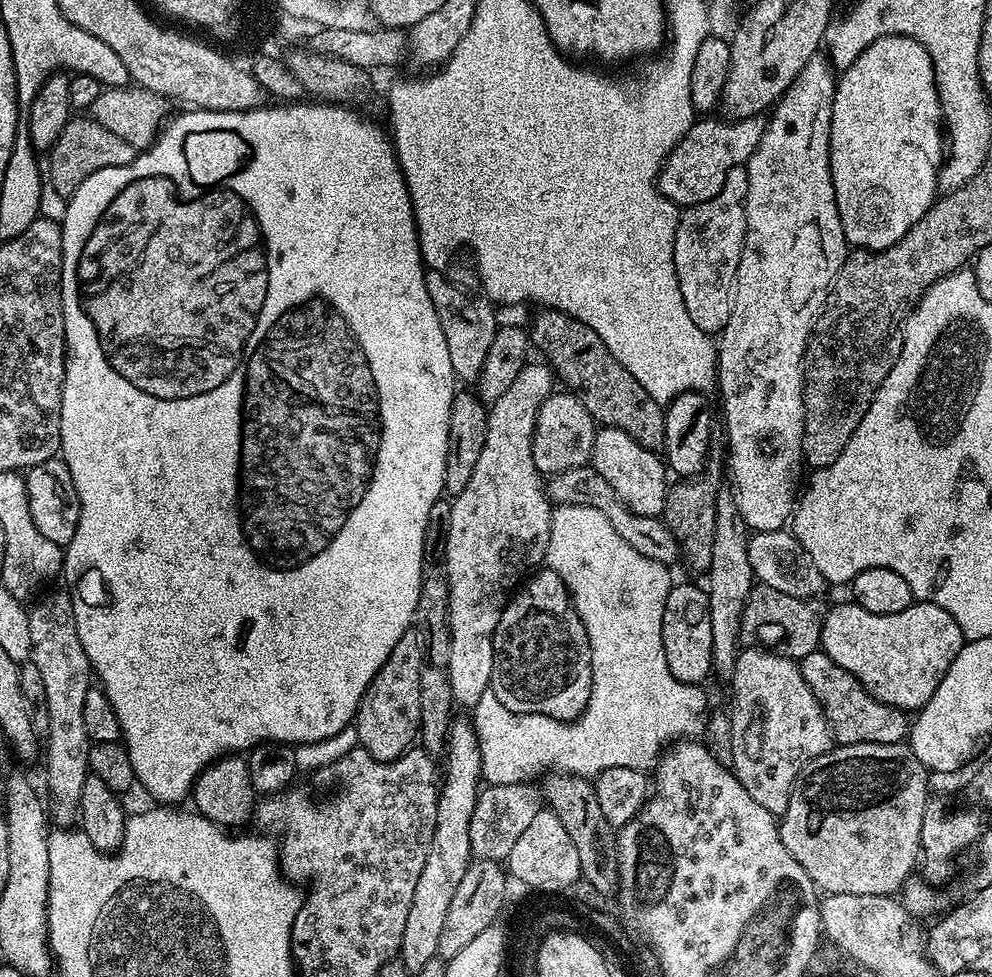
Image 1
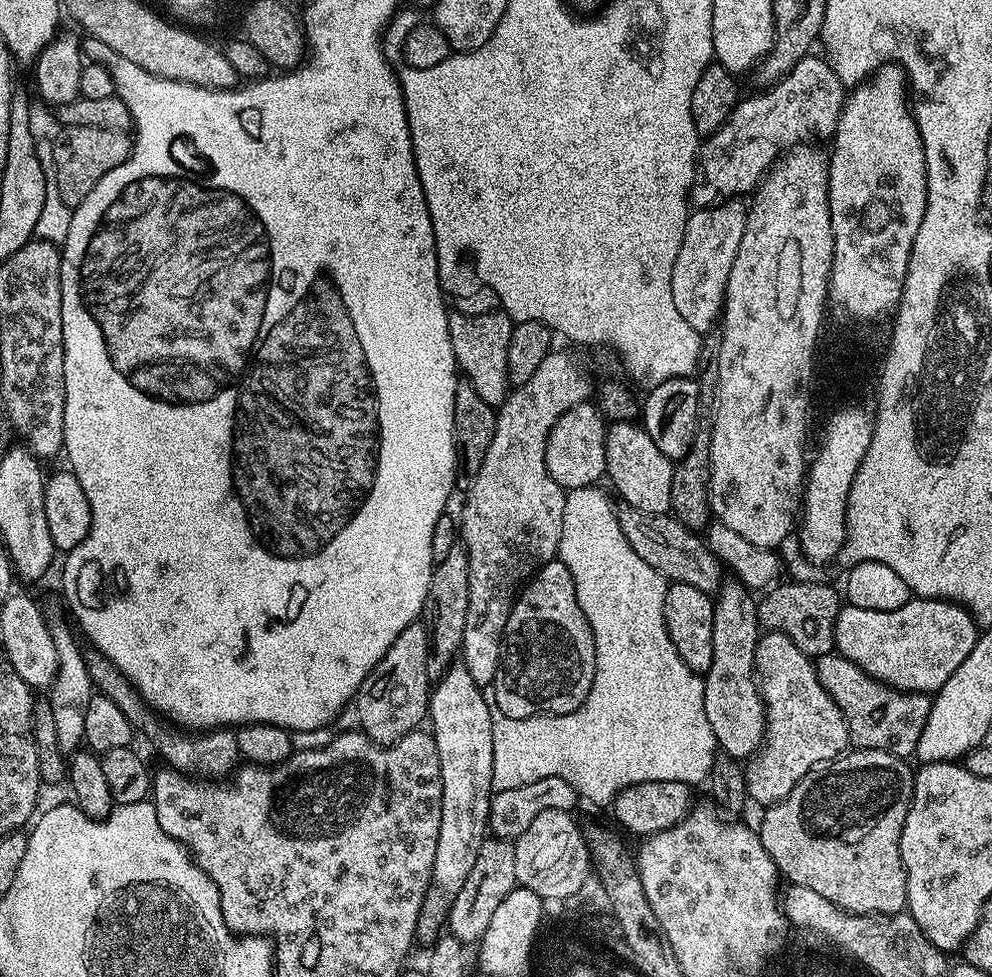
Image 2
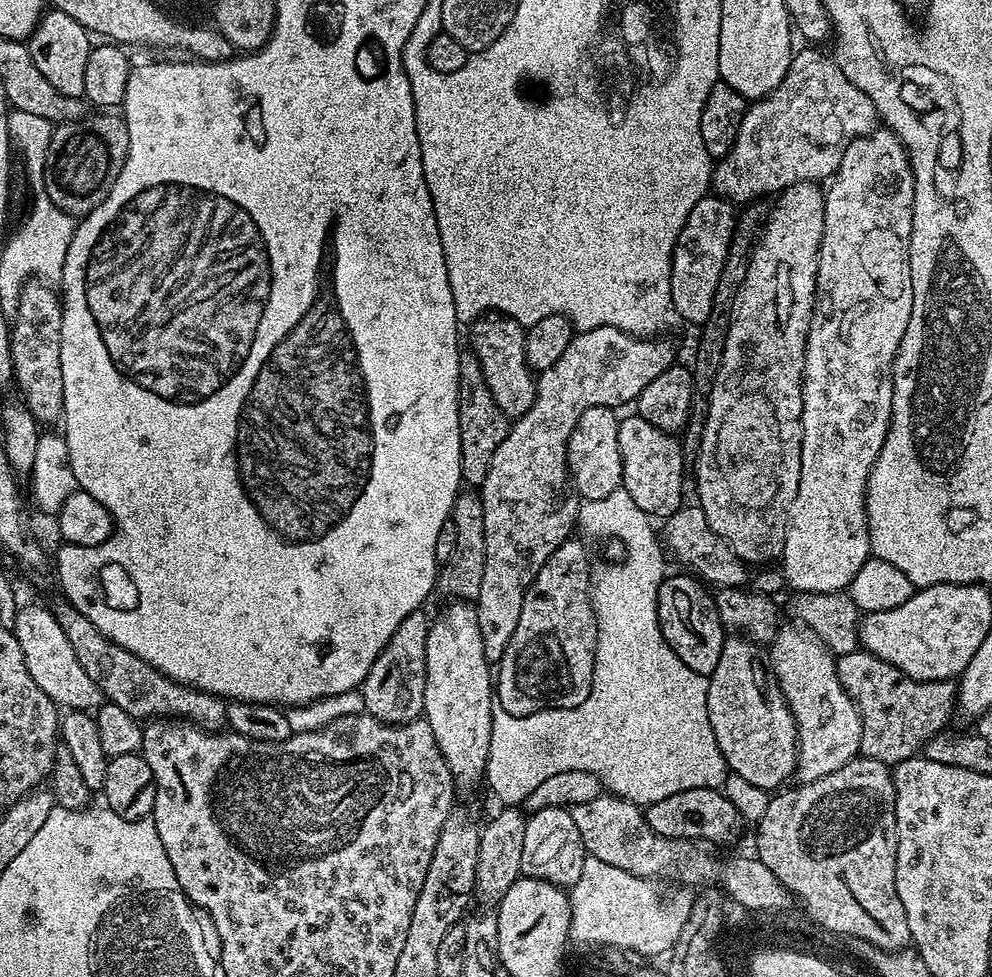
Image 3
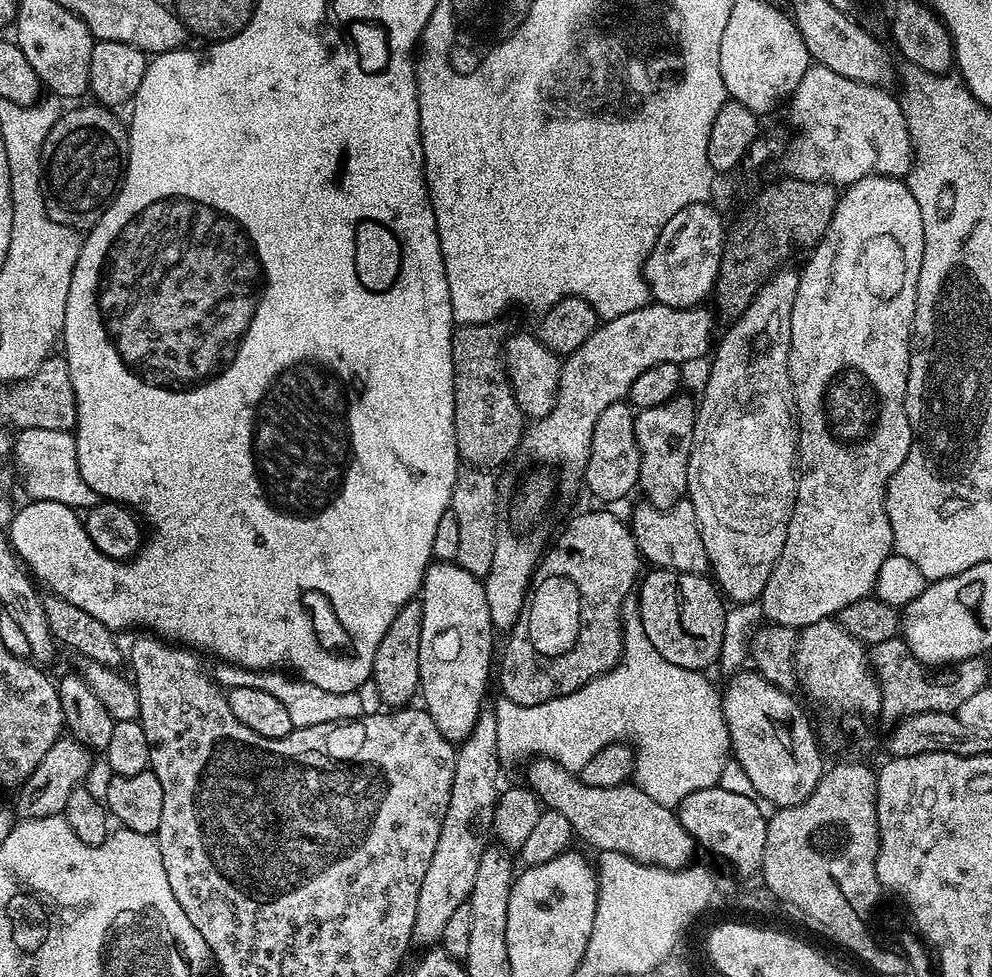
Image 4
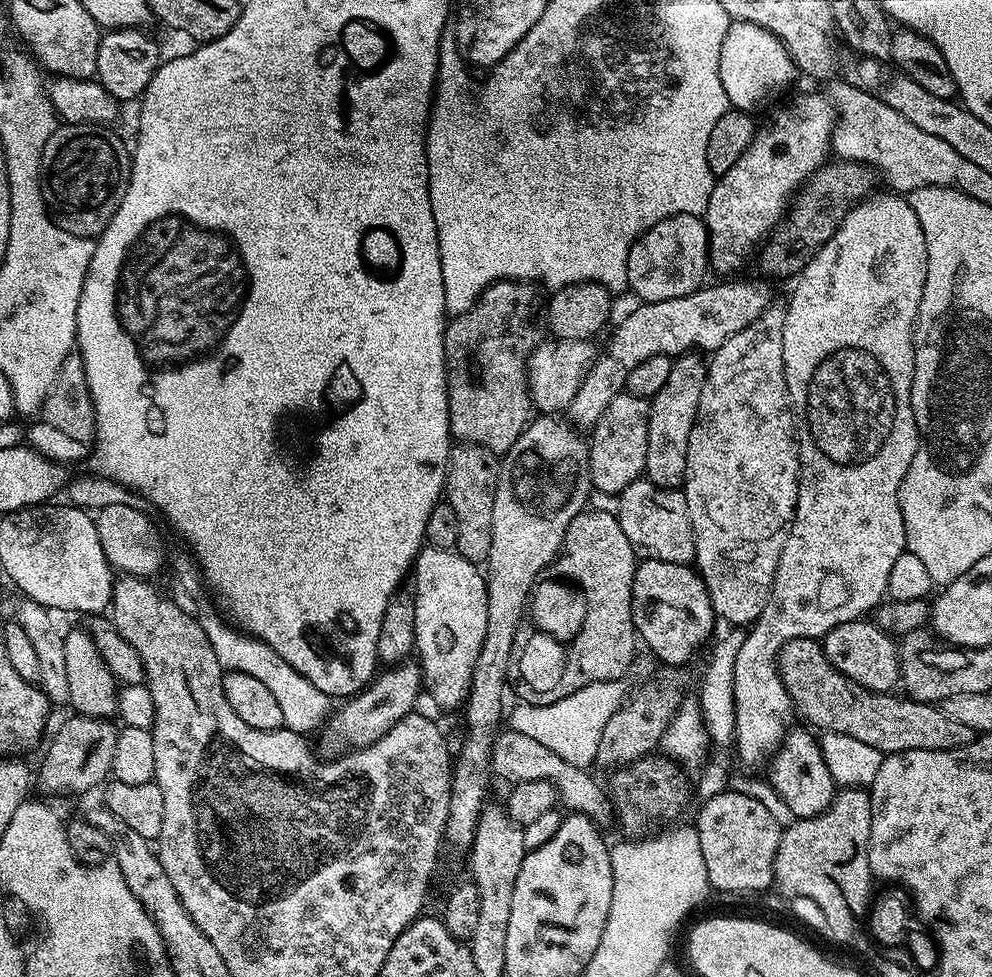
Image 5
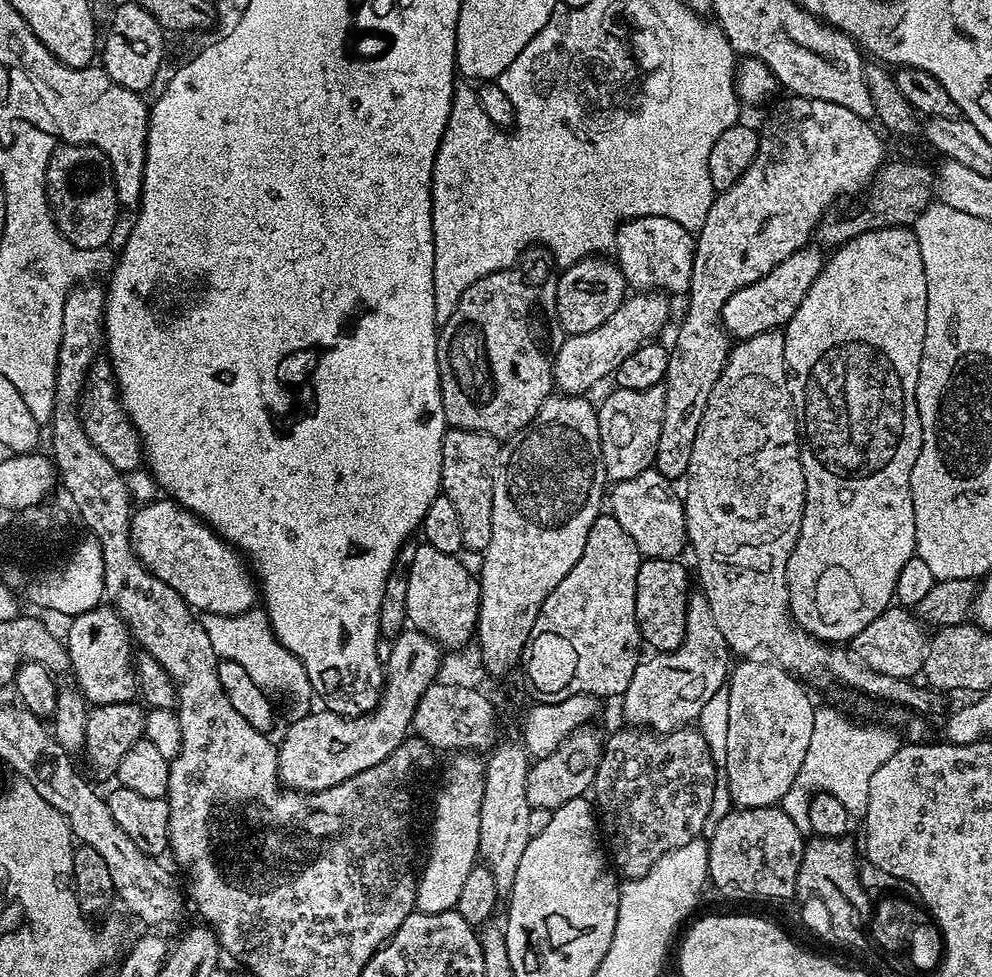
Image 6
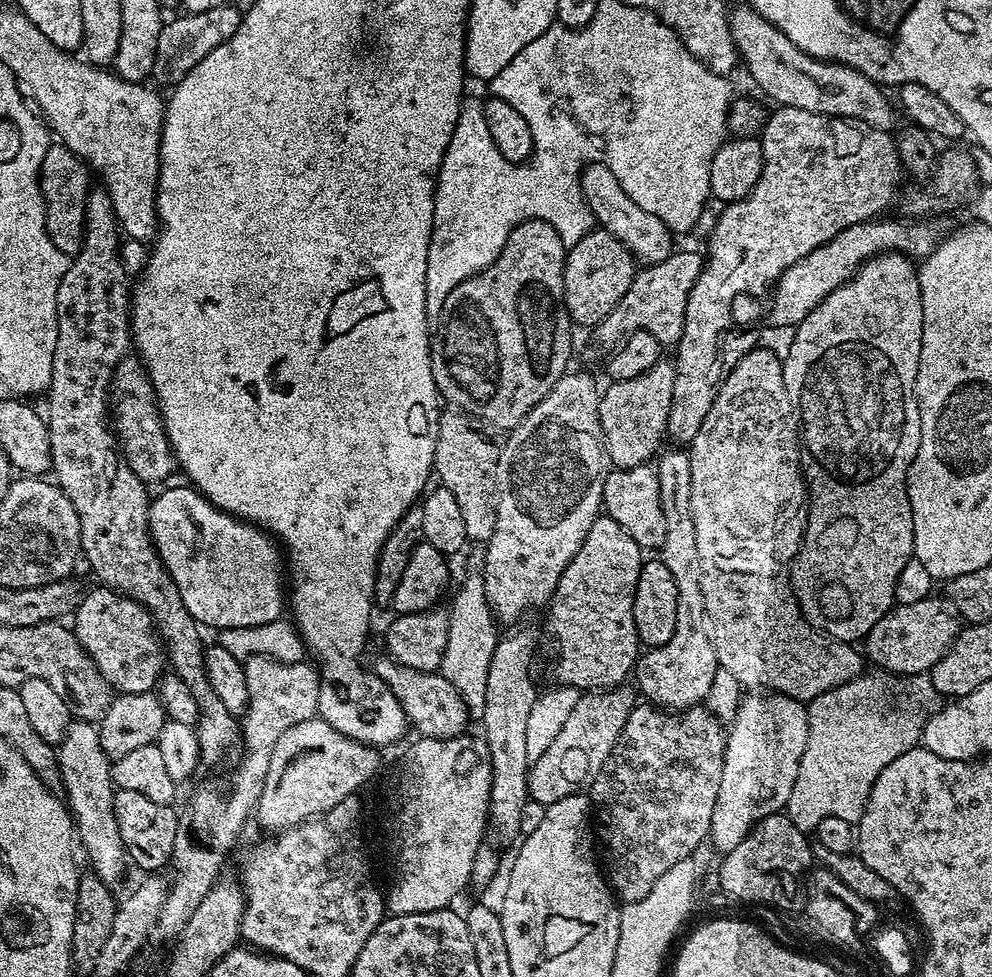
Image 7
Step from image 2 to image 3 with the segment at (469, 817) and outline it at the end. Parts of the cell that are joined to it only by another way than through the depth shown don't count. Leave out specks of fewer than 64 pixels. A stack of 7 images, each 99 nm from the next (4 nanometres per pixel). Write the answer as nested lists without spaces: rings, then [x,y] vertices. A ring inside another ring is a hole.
[[[452,602],[440,617],[431,621],[426,638],[426,694],[423,719],[434,730],[434,742],[446,758],[455,783],[472,784],[488,771],[494,672],[488,663],[482,634],[478,630],[476,609],[468,602]]]

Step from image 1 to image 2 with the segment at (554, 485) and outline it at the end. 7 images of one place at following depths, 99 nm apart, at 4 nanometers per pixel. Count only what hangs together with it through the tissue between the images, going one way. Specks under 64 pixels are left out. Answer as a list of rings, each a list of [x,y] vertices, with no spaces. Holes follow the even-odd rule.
[[[620,502],[616,504],[616,517],[622,526],[622,534],[626,534],[626,542],[634,546],[634,554],[646,562],[646,566],[654,566],[658,574],[673,584],[694,586],[694,590],[702,590],[709,594],[720,591],[726,572],[719,558],[708,549],[707,543],[700,540],[693,529],[676,519],[675,515],[646,514],[642,510],[634,510],[634,506]]]

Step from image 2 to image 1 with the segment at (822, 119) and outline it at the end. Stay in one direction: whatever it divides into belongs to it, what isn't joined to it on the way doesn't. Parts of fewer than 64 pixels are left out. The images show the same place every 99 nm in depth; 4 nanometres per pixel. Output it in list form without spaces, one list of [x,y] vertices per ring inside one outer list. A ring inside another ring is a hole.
[[[760,116],[750,118],[712,118],[697,119],[686,130],[678,142],[675,152],[671,152],[660,165],[660,175],[656,177],[656,186],[671,204],[681,209],[692,208],[702,202],[710,202],[726,182],[730,170],[747,165],[754,154],[758,142],[762,142],[765,121]]]

